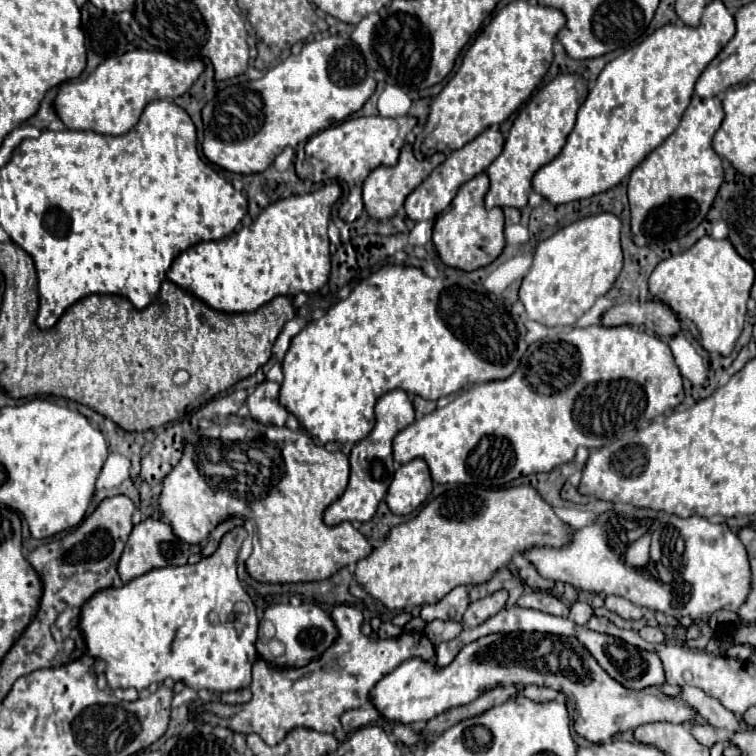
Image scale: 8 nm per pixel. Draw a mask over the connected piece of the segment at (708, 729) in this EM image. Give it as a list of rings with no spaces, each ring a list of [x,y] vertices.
[[[699,719],[695,725],[691,725],[691,733],[693,733],[693,737],[695,737],[699,743],[703,743],[703,745],[707,745],[707,747],[711,747],[713,743],[717,742],[727,744],[732,737],[732,734],[727,733],[727,731],[715,729],[711,727],[709,723],[703,723],[701,719]]]

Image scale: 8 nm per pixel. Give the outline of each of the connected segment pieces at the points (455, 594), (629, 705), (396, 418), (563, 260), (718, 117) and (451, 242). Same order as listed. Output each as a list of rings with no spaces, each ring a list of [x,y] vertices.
[[[461,585],[461,587],[455,587],[451,593],[447,593],[437,603],[425,605],[421,609],[421,617],[427,623],[433,621],[433,619],[441,619],[441,621],[461,621],[467,605],[469,605],[469,587],[467,585]]]
[[[495,633],[485,635],[473,643],[467,643],[457,657],[447,667],[437,667],[433,661],[425,661],[419,657],[403,661],[395,671],[385,675],[369,693],[373,707],[391,723],[427,723],[435,715],[459,705],[467,705],[477,699],[483,691],[489,691],[499,685],[543,685],[555,691],[561,691],[567,699],[575,703],[575,733],[591,743],[609,741],[613,735],[635,729],[645,723],[653,721],[669,721],[669,723],[693,723],[697,713],[685,705],[679,697],[667,697],[659,687],[645,687],[641,691],[625,689],[621,683],[611,679],[601,665],[593,659],[593,655],[575,639],[575,637],[561,637],[549,633]]]
[[[395,389],[395,391],[389,391],[389,393],[385,393],[383,397],[377,399],[375,427],[373,427],[373,431],[369,433],[367,439],[359,441],[351,449],[351,455],[349,455],[349,463],[351,463],[349,485],[347,485],[345,493],[325,509],[325,513],[323,513],[325,525],[339,525],[343,521],[365,523],[375,515],[377,505],[385,497],[389,483],[393,479],[393,473],[395,473],[393,455],[391,455],[391,441],[401,429],[405,429],[413,421],[415,421],[415,409],[413,409],[405,391]]]
[[[599,213],[585,219],[571,223],[569,227],[561,229],[553,237],[541,241],[533,255],[533,265],[529,273],[523,277],[519,299],[525,305],[527,317],[547,327],[565,327],[575,325],[575,321],[593,307],[597,297],[603,297],[615,283],[623,267],[623,253],[621,253],[621,221],[613,213]]]
[[[691,97],[679,127],[651,151],[639,167],[631,171],[629,205],[631,205],[631,233],[635,245],[663,245],[693,231],[707,215],[721,183],[721,157],[713,151],[711,139],[723,121],[721,99]]]
[[[479,173],[477,177],[459,187],[457,197],[451,201],[449,209],[435,219],[432,242],[441,261],[447,267],[455,267],[461,271],[475,271],[487,267],[501,255],[505,247],[505,235],[503,235],[505,219],[499,207],[493,207],[491,211],[485,209],[483,197],[487,189],[489,189],[487,173]]]

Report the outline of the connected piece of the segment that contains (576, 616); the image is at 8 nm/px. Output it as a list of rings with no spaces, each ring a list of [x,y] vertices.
[[[577,601],[577,603],[573,603],[573,605],[571,605],[569,619],[571,619],[573,623],[577,623],[577,625],[585,625],[585,623],[587,623],[587,619],[589,619],[591,615],[593,615],[591,605],[581,603],[581,601]]]

